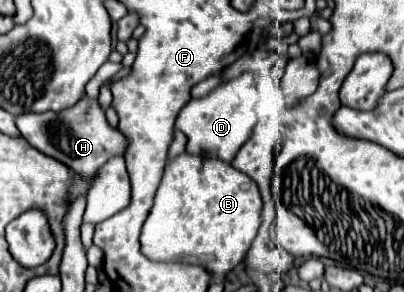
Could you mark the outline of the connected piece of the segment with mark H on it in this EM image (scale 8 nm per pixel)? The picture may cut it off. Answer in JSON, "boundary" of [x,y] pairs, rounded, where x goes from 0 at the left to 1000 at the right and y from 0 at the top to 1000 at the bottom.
{"boundary":[[[208,329],[183,363],[158,370],[153,384],[104,384],[104,390],[54,390],[40,404],[50,459],[99,521],[158,555],[203,603],[228,603],[248,582],[272,541],[307,534],[322,479],[292,438],[272,432],[257,390],[257,370],[238,336]]]}

